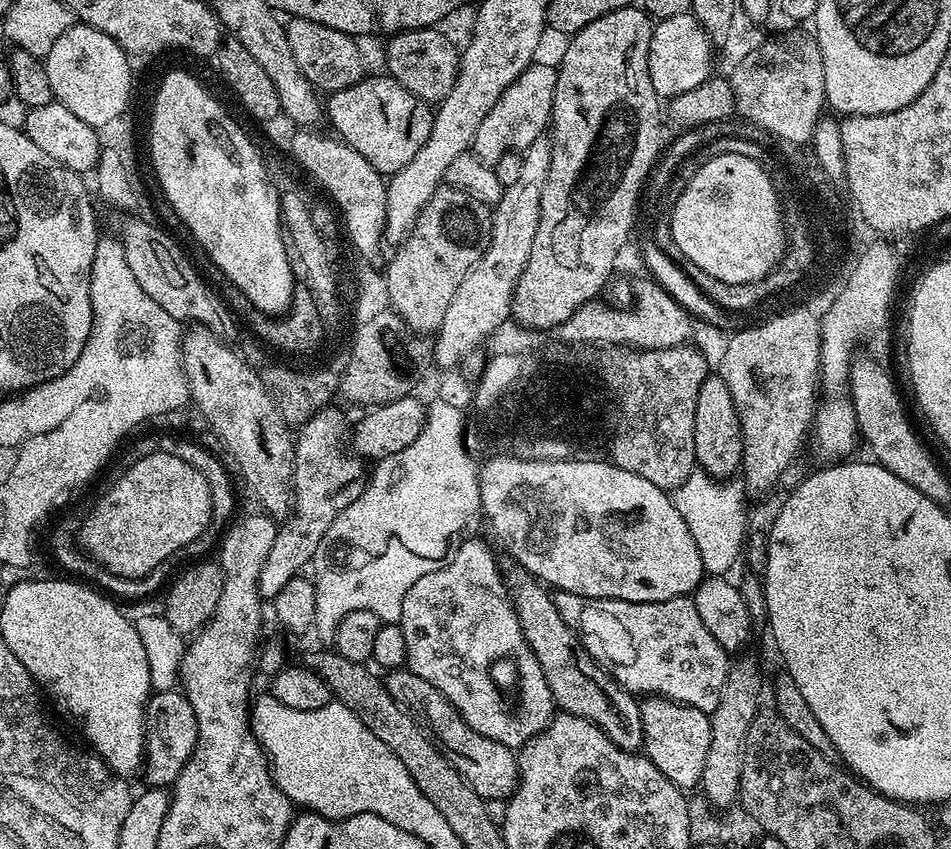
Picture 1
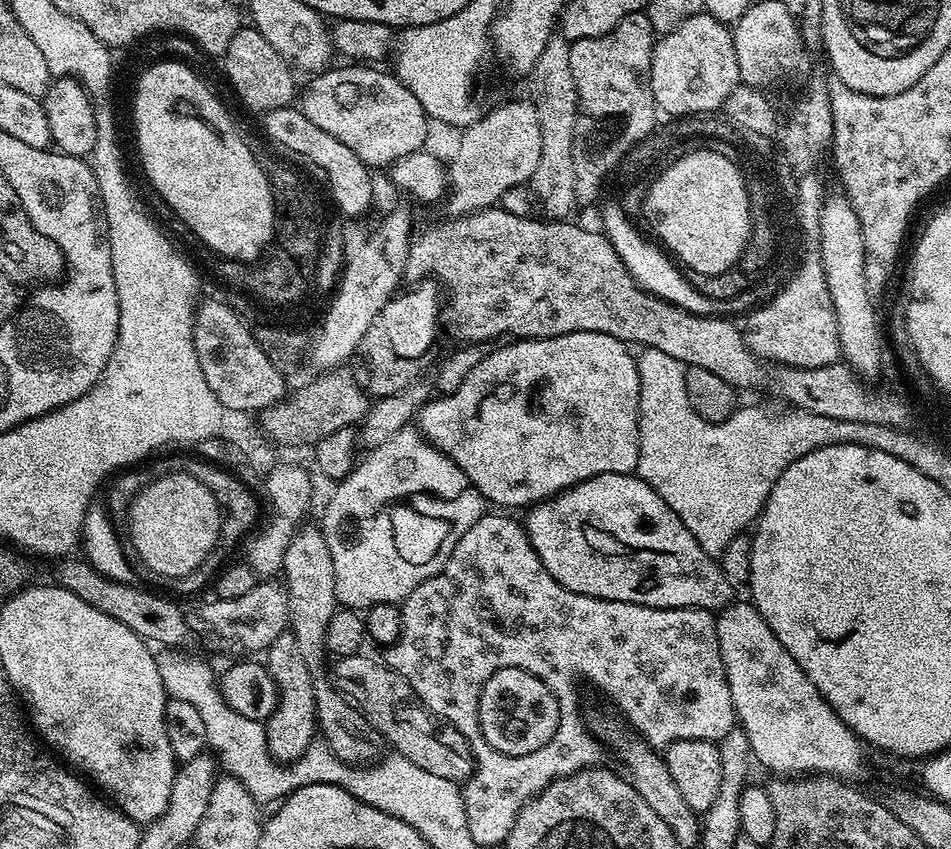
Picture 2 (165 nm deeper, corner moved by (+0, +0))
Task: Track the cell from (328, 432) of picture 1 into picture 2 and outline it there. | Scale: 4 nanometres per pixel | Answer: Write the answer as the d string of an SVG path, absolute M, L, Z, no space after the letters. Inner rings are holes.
M258 582L250 590L250 594L242 594L242 598L226 598L225 600L213 599L213 604L208 604L201 610L200 616L208 628L213 628L224 640L233 640L240 648L245 648L245 653L263 653L288 627L288 589L280 582Z

